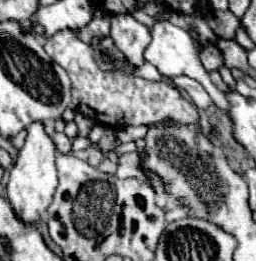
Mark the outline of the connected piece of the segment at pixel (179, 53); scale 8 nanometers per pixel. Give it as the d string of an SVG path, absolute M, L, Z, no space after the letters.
M156 21L156 25L152 27L152 41L150 45L146 47L144 51L144 59L148 63L152 63L164 77L180 77L180 75L188 75L196 81L200 81L204 85L204 89L208 91L208 95L212 97L214 105L218 109L222 109L224 113L230 111L230 101L226 99L226 95L210 81L210 75L204 71L200 59L198 59L198 53L200 53L200 47L198 43L188 35L186 29L178 27L178 25L172 25L170 21Z

